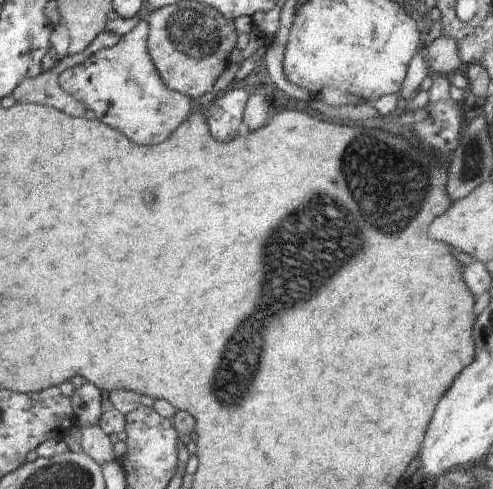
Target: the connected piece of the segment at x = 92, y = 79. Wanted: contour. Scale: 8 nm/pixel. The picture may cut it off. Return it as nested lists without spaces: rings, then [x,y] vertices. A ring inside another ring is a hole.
[[[141,20],[131,32],[122,36],[119,43],[111,48],[98,51],[82,64],[67,68],[59,76],[60,86],[70,96],[92,110],[96,120],[120,130],[128,140],[140,146],[152,146],[152,144],[164,142],[189,117],[193,107],[189,96],[169,89],[159,78],[158,71],[148,54],[147,36],[149,32],[150,24],[146,20]]]

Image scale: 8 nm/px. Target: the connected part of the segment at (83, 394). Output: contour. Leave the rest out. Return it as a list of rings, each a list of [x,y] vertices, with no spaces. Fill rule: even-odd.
[[[85,383],[70,397],[76,426],[96,425],[102,414],[101,390],[92,383]]]

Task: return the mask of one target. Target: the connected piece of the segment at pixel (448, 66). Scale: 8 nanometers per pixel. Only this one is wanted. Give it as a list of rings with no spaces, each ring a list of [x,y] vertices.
[[[442,35],[434,39],[426,50],[428,52],[425,60],[429,66],[430,73],[446,75],[448,72],[456,72],[458,68],[464,66],[460,60],[456,42],[450,37]]]

